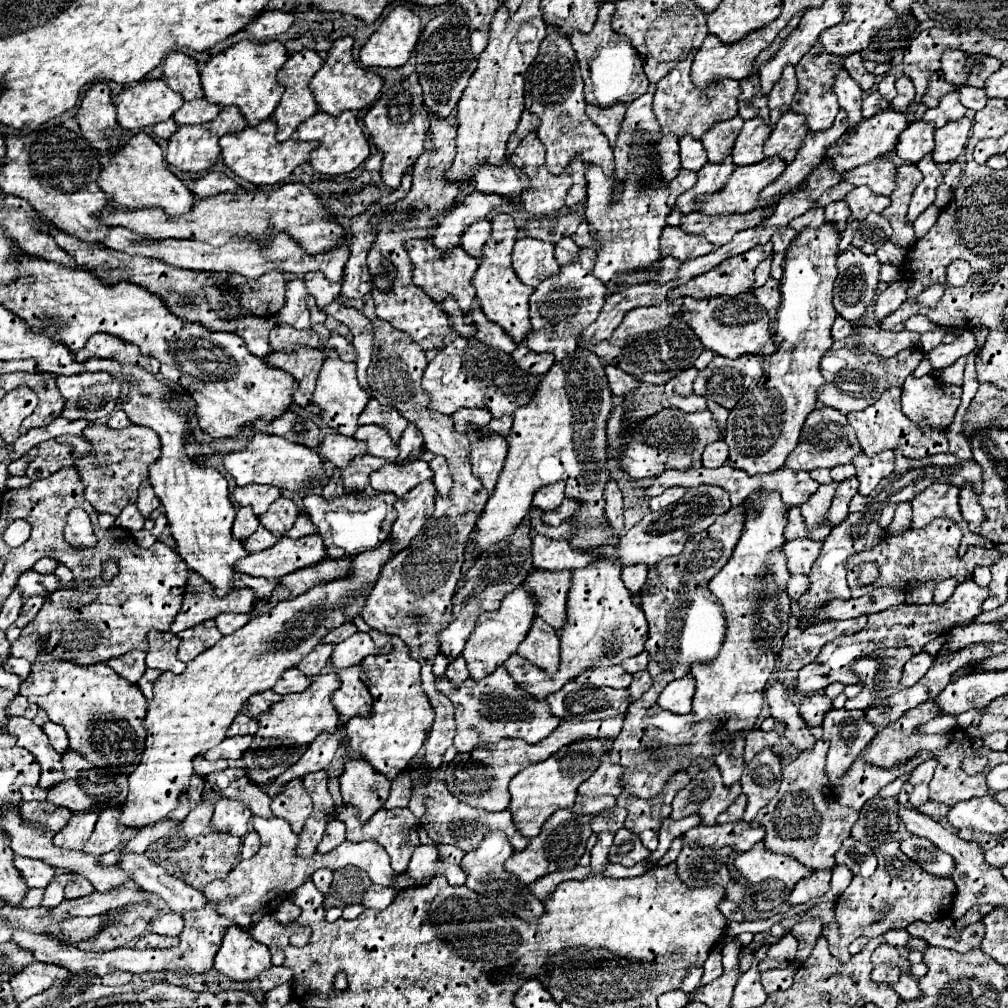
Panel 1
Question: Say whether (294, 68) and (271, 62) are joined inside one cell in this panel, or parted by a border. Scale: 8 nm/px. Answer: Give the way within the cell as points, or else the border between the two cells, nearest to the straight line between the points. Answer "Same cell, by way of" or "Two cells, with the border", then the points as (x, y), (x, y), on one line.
Two cells, with the border (271, 118), (285, 92), (284, 85), (279, 83), (277, 75), (280, 68), (283, 68), (283, 65), (288, 61), (289, 53)

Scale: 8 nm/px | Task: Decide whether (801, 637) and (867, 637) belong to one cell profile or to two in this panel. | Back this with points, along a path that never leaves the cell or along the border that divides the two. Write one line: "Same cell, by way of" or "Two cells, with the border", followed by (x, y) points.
Two cells, with the border (798, 671), (816, 659), (824, 644), (835, 640), (841, 635), (856, 633), (865, 628), (867, 615)

